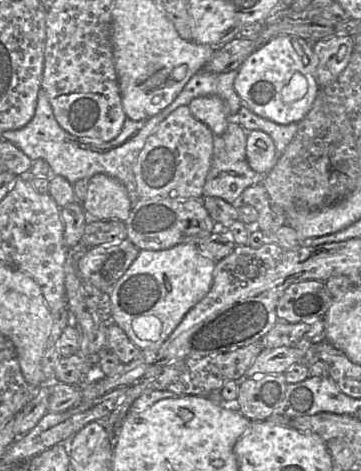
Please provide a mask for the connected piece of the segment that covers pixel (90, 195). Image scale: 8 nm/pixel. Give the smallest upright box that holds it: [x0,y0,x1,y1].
[82,174,132,221]

